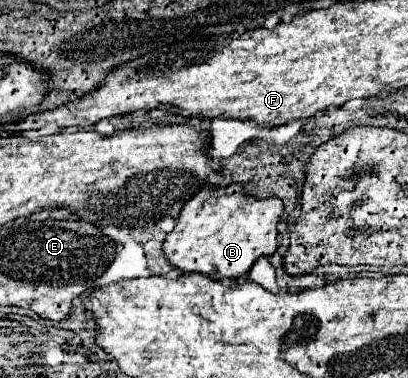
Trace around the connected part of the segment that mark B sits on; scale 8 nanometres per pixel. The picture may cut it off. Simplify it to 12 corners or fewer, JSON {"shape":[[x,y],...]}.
{"shape":[[203,188],[163,242],[185,274],[237,280],[277,250],[279,198]]}

